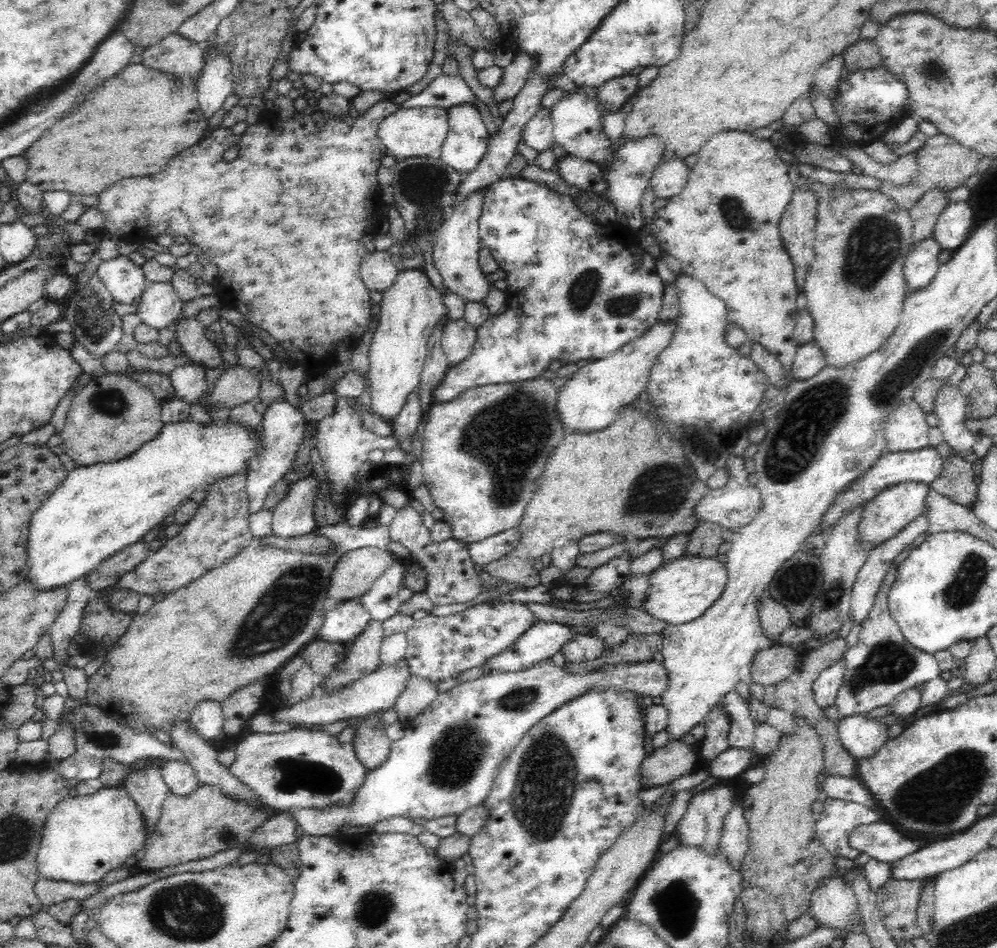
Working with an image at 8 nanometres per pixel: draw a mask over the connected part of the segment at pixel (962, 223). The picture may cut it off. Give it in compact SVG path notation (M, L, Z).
M967 201L953 202L943 210L936 221L933 238L944 250L958 249L976 228L974 206Z

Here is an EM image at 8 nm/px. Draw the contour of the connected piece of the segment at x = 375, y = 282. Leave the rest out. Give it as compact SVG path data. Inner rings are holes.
M374 251L364 256L361 262L360 276L370 292L383 292L398 276L398 267L392 262L389 251Z

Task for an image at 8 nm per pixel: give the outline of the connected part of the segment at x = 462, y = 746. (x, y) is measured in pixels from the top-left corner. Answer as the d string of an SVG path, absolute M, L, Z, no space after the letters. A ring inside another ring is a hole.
M544 659L542 662L537 662L534 666L528 667L526 670L518 670L516 672L504 671L498 673L490 673L489 675L482 675L475 680L469 680L467 682L458 683L454 688L445 692L439 692L437 697L431 702L430 706L425 710L422 710L421 714L418 714L415 718L407 720L404 723L404 736L391 744L391 749L388 753L388 758L375 769L367 772L366 778L363 780L358 792L354 795L352 802L349 805L334 805L330 803L322 808L290 808L288 813L296 819L296 826L300 826L303 829L304 835L310 836L328 836L328 834L337 833L342 826L374 826L376 822L384 820L384 818L392 818L396 816L402 816L404 818L426 818L426 820L434 820L435 818L442 818L443 816L460 816L468 808L472 806L478 806L482 804L483 800L490 794L494 781L499 774L501 764L512 754L513 748L522 740L522 737L536 725L540 720L552 715L556 710L560 709L564 704L572 702L587 693L588 690L594 689L600 692L604 692L608 689L614 689L616 692L623 693L624 691L632 691L643 696L661 696L661 694L668 688L668 671L664 668L663 662L652 660L652 662L622 662L620 664L606 665L606 670L592 670L584 674L579 673L566 673L563 667L552 665L550 659Z

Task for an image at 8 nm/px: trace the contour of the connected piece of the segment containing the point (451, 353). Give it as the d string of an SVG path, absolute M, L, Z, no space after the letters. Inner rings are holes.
M466 319L448 321L442 332L441 347L449 362L454 367L470 356L477 339L477 330Z

